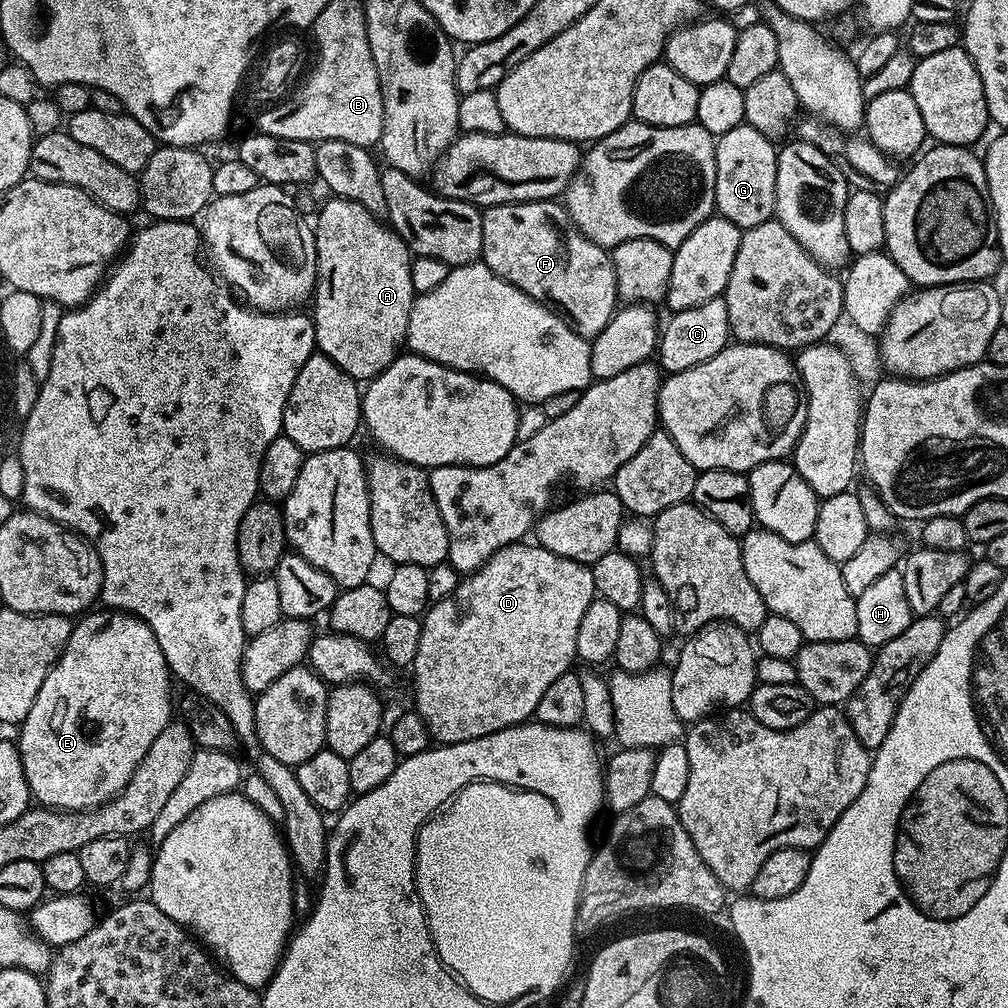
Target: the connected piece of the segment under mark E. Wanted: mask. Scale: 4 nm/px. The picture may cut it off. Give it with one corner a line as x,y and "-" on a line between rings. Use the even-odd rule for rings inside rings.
89,611
79,621
81,624
73,627
64,653
46,674
30,714
18,728
22,770
26,770
33,801
41,808
58,812
88,813
116,799
134,770
138,770
142,758
146,758
154,738
162,734
174,716
174,680
154,630
129,612
96,611

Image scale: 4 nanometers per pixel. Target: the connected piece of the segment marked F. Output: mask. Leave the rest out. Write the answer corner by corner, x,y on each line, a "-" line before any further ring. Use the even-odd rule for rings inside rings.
555,199
485,207
482,212
482,246
482,263
487,268
494,270
494,274
510,282
530,298
563,316
564,321
579,336
595,338
618,311
616,271
611,255
582,235
576,223
572,221
567,207

